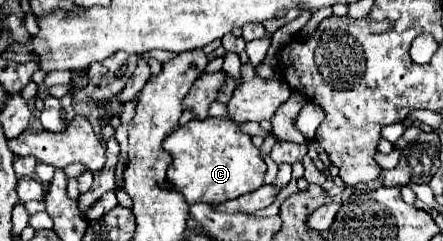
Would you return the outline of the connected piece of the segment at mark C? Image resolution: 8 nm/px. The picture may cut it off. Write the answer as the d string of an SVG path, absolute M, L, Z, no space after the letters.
M210 116L206 120L190 120L162 142L162 150L172 158L166 182L170 182L188 204L220 204L254 192L264 184L266 164L260 158L260 150L230 118Z

